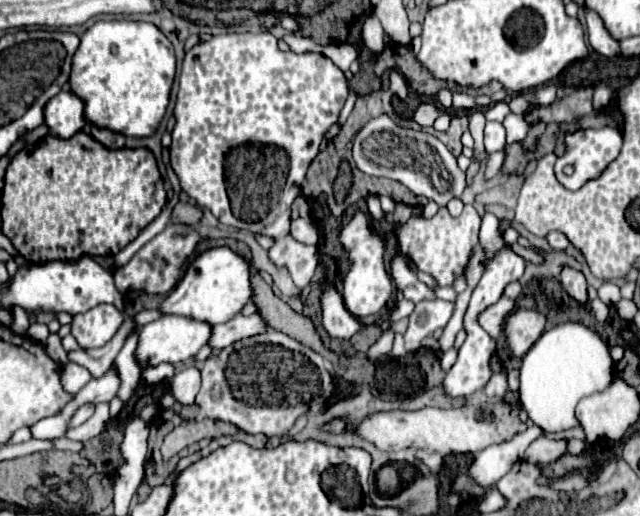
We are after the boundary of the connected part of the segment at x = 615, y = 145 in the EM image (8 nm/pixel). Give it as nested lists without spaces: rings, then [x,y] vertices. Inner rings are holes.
[[[604,126],[598,130],[580,128],[576,132],[566,132],[564,142],[566,142],[566,150],[556,160],[556,176],[568,190],[582,188],[582,184],[586,184],[586,180],[596,180],[606,170],[606,166],[610,166],[610,162],[614,162],[618,158],[618,152],[622,150],[622,134],[614,126]],[[564,166],[572,166],[572,170],[574,170],[572,176],[566,176],[562,172]]]

